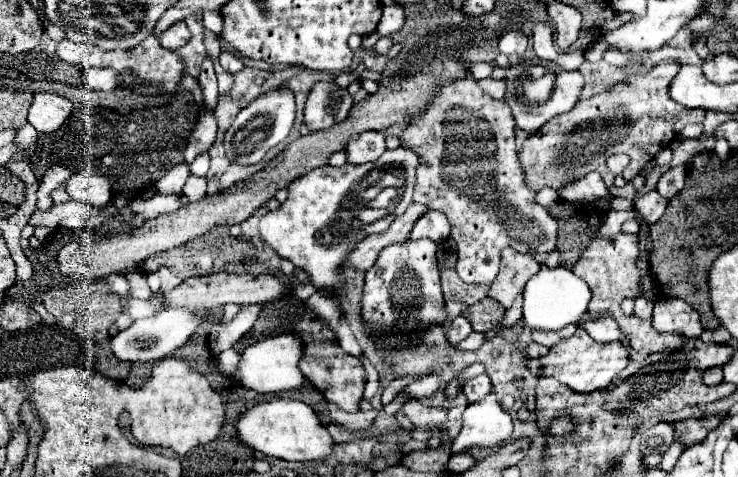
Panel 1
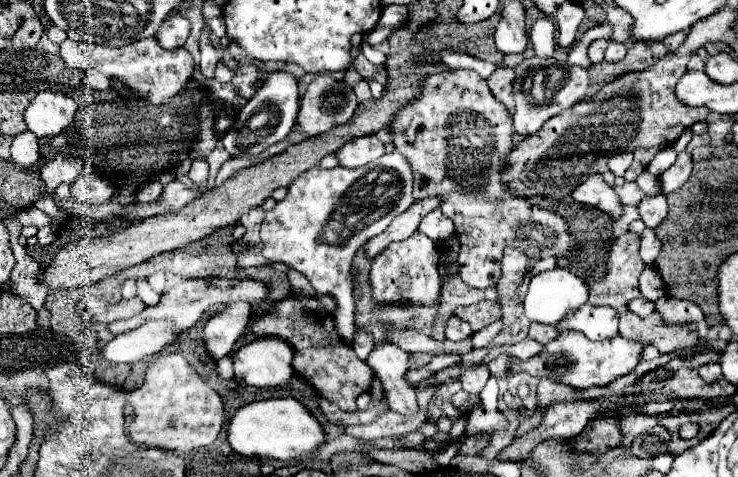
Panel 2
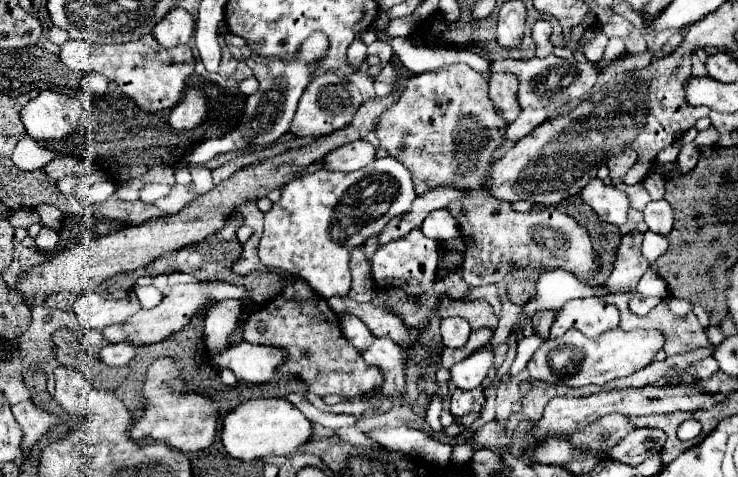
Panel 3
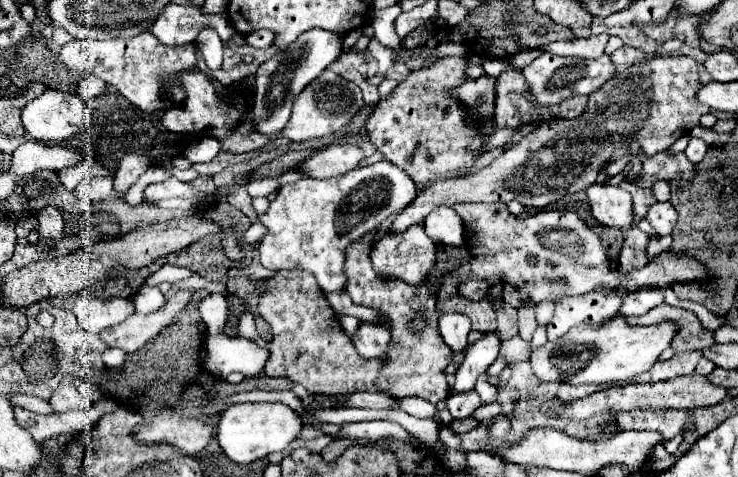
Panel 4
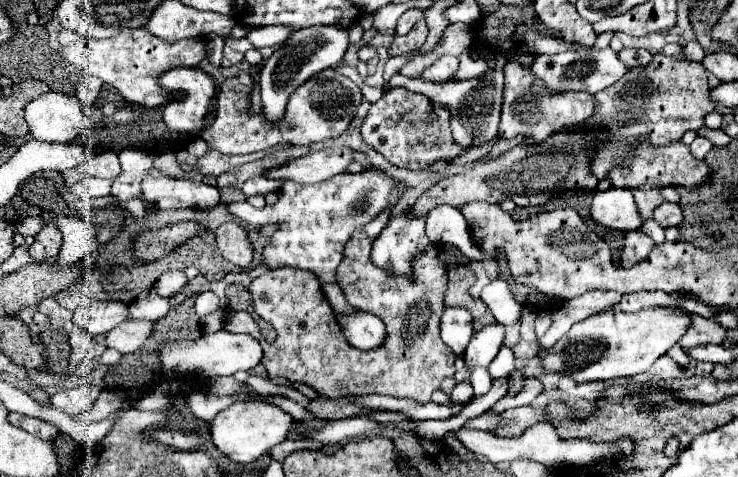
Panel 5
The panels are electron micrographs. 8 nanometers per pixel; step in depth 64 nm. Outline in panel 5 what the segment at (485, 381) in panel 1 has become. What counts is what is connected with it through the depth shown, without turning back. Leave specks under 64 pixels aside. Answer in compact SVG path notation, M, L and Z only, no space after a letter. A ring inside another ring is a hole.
M492 324L474 332L464 352L466 366L488 366L496 358L502 344L504 344L504 326L500 324ZM456 384L456 388L450 394L450 402L454 404L468 404L474 398L474 390L470 384Z

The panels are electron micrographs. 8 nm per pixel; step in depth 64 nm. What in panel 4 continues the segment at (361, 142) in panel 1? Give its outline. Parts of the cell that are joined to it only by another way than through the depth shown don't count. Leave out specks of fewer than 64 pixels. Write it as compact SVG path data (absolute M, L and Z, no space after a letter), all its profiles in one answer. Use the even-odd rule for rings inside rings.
M340 144L340 146L328 146L310 158L302 160L296 170L304 174L304 178L332 178L338 174L344 174L348 170L354 170L362 162L362 150L352 144Z

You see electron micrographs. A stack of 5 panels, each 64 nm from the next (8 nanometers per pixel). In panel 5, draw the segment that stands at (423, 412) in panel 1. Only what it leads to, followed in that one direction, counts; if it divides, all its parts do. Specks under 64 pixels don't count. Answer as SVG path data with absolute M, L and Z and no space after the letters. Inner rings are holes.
M362 310L352 314L340 312L336 314L336 322L346 340L360 350L372 350L384 342L386 336L384 322L372 312L362 312Z

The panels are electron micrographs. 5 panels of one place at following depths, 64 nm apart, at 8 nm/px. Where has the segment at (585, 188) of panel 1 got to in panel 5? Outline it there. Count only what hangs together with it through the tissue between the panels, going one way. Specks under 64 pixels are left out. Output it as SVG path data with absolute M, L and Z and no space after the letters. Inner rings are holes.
M610 188L606 192L594 192L592 220L612 230L640 230L644 220L636 208L632 192L626 188Z

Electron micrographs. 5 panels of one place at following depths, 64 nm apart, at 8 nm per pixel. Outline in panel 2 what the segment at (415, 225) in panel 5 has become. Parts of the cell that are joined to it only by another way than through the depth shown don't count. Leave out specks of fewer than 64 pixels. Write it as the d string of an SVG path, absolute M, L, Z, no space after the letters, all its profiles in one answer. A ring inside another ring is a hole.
M414 232L410 238L402 242L392 242L384 252L380 252L372 260L370 284L376 300L392 300L398 296L400 300L420 302L420 304L436 304L440 302L440 274L438 274L438 252L434 242Z

